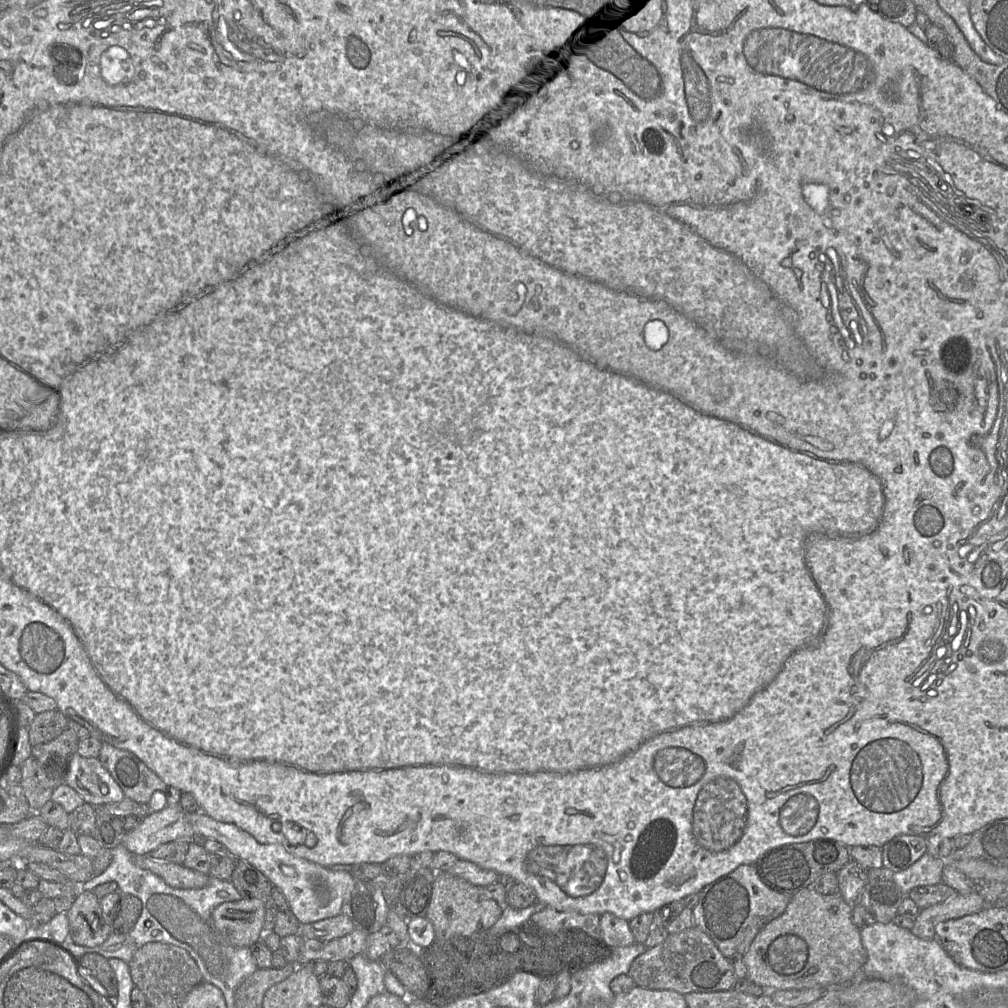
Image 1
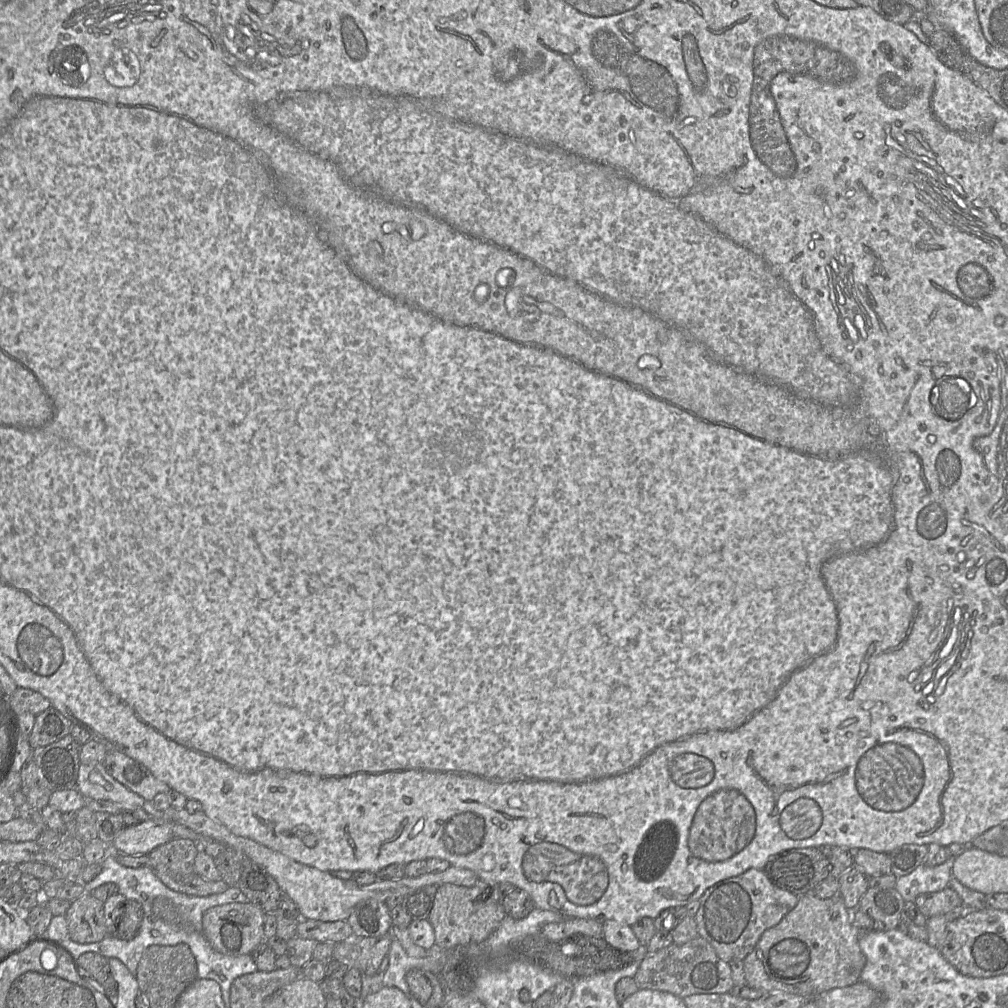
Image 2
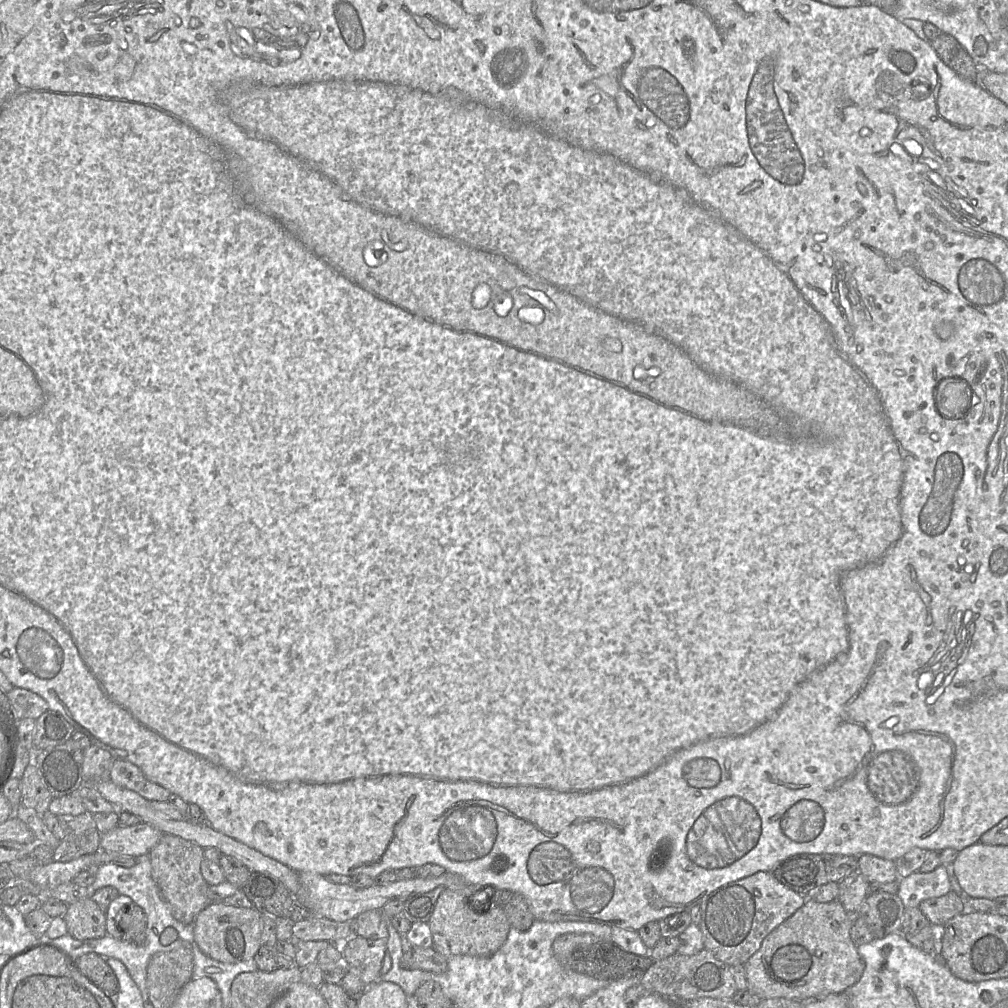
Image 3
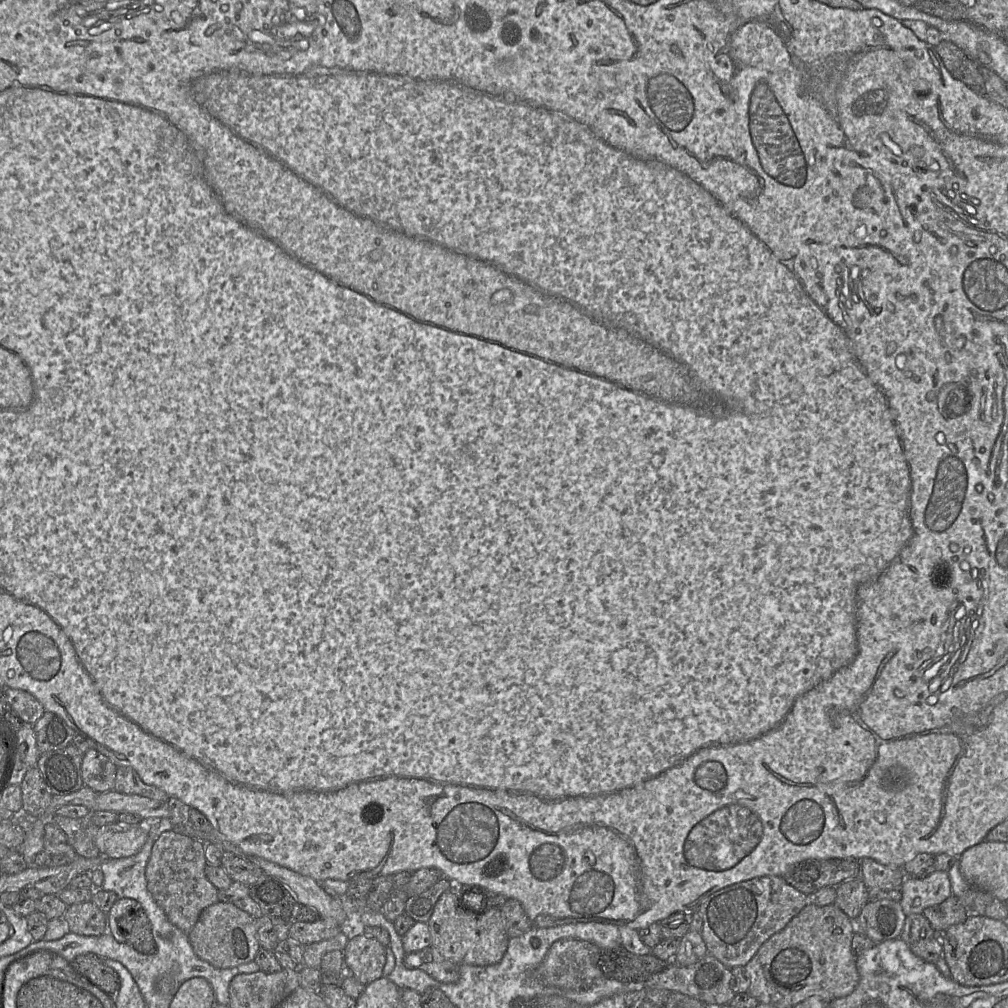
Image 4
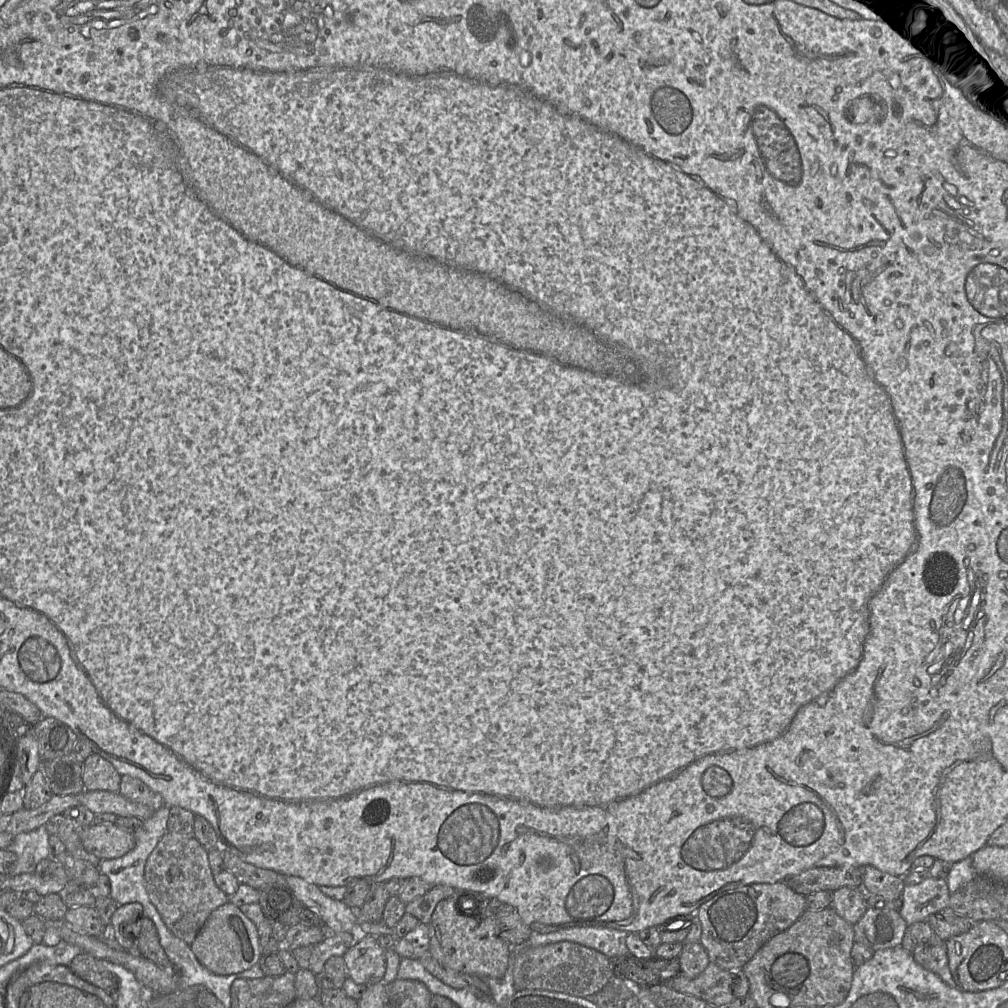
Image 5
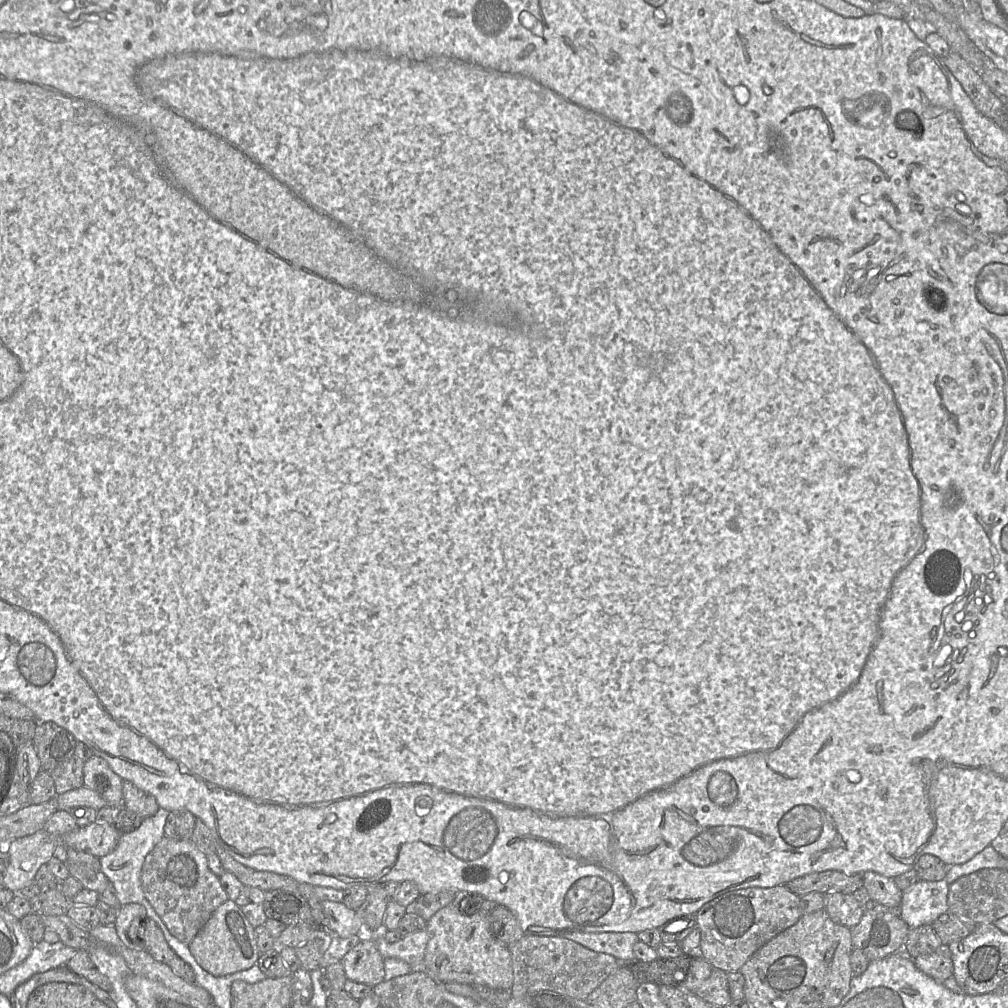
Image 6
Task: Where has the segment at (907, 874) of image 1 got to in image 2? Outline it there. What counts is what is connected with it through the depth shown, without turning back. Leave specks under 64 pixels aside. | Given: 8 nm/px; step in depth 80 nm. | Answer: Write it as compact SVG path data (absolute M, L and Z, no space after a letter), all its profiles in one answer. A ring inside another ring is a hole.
M949 859L934 867L925 864L918 866L910 874L897 878L895 889L905 902L914 902L921 894L935 893L946 889L952 878L952 860Z

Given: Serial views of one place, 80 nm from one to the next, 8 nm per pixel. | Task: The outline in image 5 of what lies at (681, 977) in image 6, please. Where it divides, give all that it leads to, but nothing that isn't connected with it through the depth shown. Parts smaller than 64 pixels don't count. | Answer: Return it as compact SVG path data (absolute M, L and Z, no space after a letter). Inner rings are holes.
M629 953L610 959L613 976L631 981L638 987L651 987L665 983L680 974L678 958L663 959L655 954L647 958L638 958Z

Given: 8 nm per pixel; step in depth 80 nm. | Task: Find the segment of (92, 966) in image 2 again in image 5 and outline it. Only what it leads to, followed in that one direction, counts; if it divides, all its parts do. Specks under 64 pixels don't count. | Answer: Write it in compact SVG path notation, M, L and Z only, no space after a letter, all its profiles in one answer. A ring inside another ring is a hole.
M80 953L71 961L69 968L84 981L115 995L118 987L116 976L104 969L92 955Z

